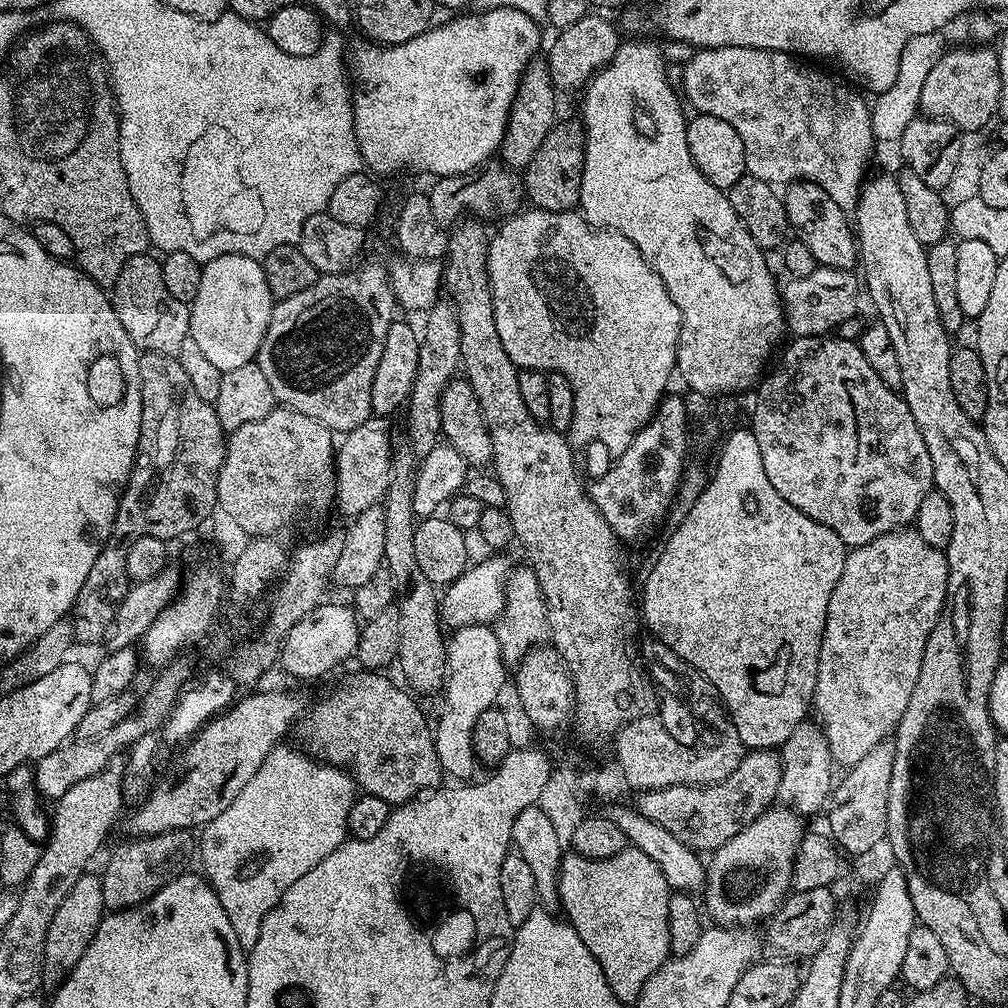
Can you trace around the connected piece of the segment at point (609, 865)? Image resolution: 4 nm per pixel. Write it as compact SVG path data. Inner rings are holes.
M624 848L614 858L588 860L577 852L569 851L560 863L560 895L558 902L564 906L563 915L574 926L578 938L586 942L586 950L594 954L610 982L610 990L625 1006L635 1005L646 982L670 958L670 922L668 921L668 897L670 889L658 864L655 864L640 848Z

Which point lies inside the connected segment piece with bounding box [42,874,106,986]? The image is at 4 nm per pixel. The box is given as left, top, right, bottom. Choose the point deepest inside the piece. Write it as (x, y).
(74, 924)

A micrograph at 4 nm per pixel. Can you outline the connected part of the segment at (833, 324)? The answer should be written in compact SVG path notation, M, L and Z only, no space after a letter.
M817 266L806 278L791 278L782 288L784 322L787 331L797 336L827 336L835 333L840 323L857 315L856 280L851 271Z

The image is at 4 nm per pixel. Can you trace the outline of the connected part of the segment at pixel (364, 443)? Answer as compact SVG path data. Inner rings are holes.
M370 418L362 426L343 433L336 450L335 511L355 518L362 510L377 507L383 501L394 475L392 468L392 436L383 419Z

